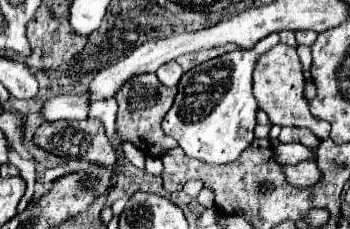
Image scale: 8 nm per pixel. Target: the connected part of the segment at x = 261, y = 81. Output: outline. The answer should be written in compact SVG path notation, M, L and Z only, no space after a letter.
M277 44L271 50L263 52L259 56L259 60L255 62L253 68L253 94L259 102L259 108L267 112L271 126L297 126L297 128L307 128L311 130L319 140L329 136L329 128L331 124L327 124L325 120L315 120L309 112L309 102L303 98L303 72L301 72L301 64L299 64L299 56L295 52L295 48L287 46L287 44Z

